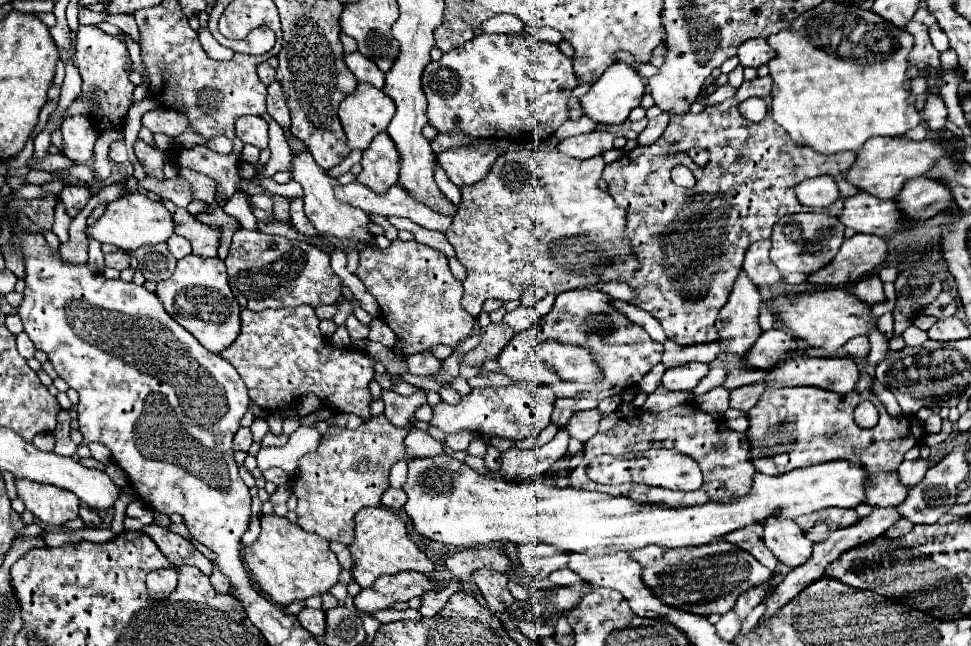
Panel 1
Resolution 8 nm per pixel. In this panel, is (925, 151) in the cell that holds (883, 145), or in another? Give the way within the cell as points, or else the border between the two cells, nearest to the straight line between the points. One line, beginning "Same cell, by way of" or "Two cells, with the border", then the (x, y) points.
Same cell, by way of (901, 149)

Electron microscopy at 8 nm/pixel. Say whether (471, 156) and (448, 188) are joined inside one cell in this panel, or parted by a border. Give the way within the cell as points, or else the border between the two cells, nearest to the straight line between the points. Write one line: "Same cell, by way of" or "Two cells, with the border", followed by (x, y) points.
Two cells, with the border (437, 162), (443, 166), (443, 170), (445, 170), (449, 180), (461, 189)

